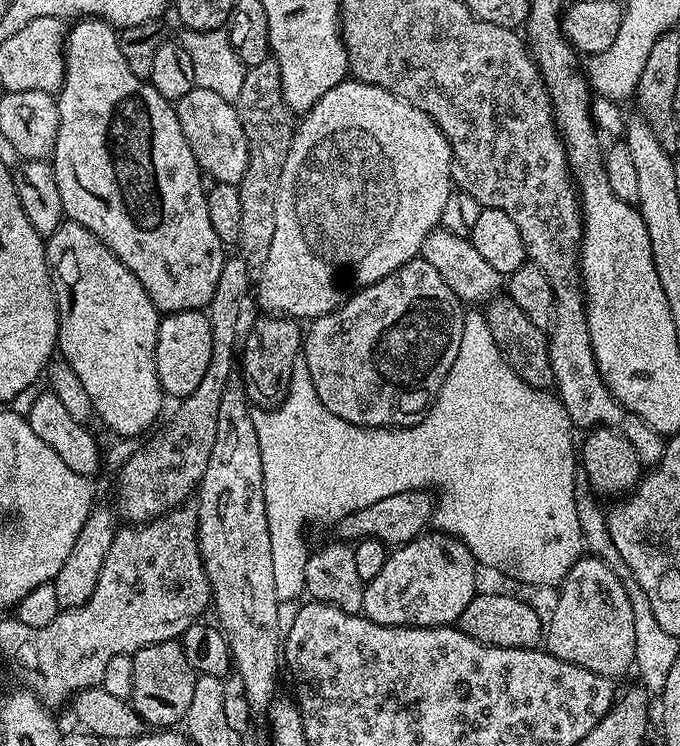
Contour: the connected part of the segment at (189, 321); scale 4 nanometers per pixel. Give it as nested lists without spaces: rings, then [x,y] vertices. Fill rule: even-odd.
[[[186,310],[161,315],[156,335],[156,369],[165,397],[183,398],[194,394],[198,382],[206,378],[206,366],[210,366],[211,357],[212,339],[207,311]]]

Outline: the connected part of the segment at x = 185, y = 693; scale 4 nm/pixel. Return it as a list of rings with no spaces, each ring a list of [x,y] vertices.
[[[166,640],[140,648],[132,656],[134,686],[130,703],[133,710],[143,718],[145,725],[156,730],[168,730],[179,725],[186,710],[190,710],[190,698],[194,698],[194,682],[197,673],[186,662],[179,643]]]

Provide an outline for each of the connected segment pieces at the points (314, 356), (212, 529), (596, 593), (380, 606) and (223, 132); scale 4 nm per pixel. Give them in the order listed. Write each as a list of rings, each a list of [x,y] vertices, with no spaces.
[[[423,258],[406,262],[386,278],[353,291],[332,312],[311,321],[302,336],[302,354],[318,398],[326,410],[363,428],[408,428],[418,423],[421,414],[432,407],[454,358],[458,358],[465,311],[454,290],[442,282],[442,274]]]
[[[229,383],[222,394],[222,406],[216,415],[216,441],[214,442],[214,450],[210,450],[210,462],[206,462],[206,474],[202,474],[200,486],[198,489],[198,497],[200,496],[200,504],[195,505],[196,517],[198,518],[198,534],[197,540],[200,541],[200,557],[204,563],[206,570],[206,578],[208,585],[212,588],[212,604],[214,612],[216,608],[215,619],[218,621],[218,627],[228,640],[228,650],[232,653],[232,663],[234,670],[242,678],[242,686],[246,686],[246,698],[248,705],[254,710],[264,710],[271,705],[276,692],[276,675],[282,672],[282,624],[280,628],[280,608],[281,601],[277,600],[274,594],[274,569],[270,563],[270,530],[266,522],[266,502],[264,501],[264,479],[262,478],[262,456],[258,450],[259,436],[252,421],[252,412],[250,411],[250,401],[248,395],[244,392],[243,387],[239,383]]]
[[[585,555],[569,570],[559,589],[560,597],[552,608],[552,617],[547,617],[546,627],[542,632],[543,647],[562,662],[570,662],[582,666],[599,676],[619,678],[624,671],[635,665],[634,610],[625,588],[625,581],[616,577],[617,569],[599,557]]]
[[[421,534],[409,544],[393,547],[378,578],[365,583],[363,615],[369,620],[395,628],[443,628],[455,625],[462,610],[470,606],[478,594],[476,559],[460,540],[451,541],[451,556],[439,535],[428,535]]]
[[[195,87],[190,90],[190,94],[175,101],[174,107],[182,134],[186,134],[190,150],[194,150],[200,171],[210,173],[218,184],[239,185],[248,169],[248,139],[240,115],[236,113],[235,103],[218,98],[214,90]]]

